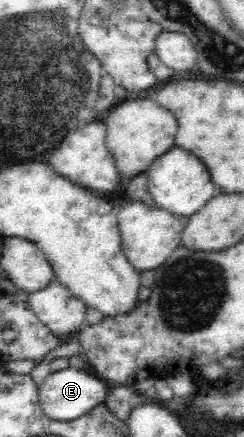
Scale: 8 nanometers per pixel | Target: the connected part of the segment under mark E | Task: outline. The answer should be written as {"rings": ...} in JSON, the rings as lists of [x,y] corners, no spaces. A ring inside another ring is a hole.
{"rings":[[[71,366],[60,371],[50,371],[44,382],[38,386],[38,399],[43,412],[56,421],[72,421],[104,402],[106,396],[106,385],[101,378]]]}

